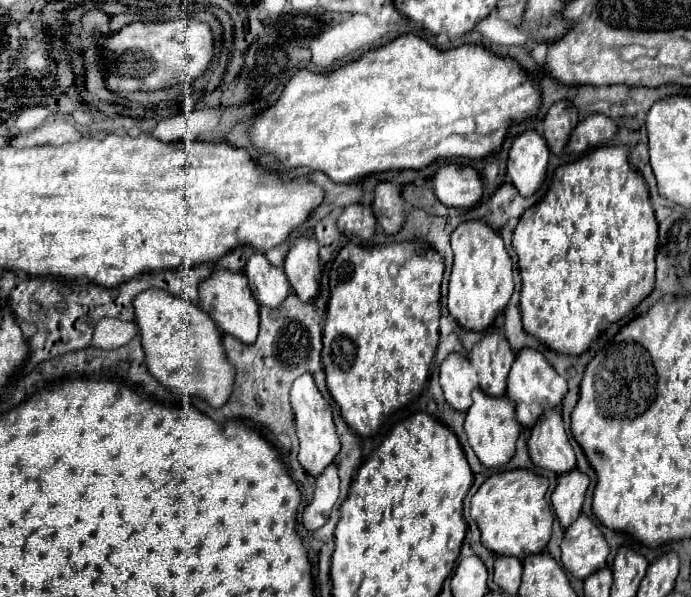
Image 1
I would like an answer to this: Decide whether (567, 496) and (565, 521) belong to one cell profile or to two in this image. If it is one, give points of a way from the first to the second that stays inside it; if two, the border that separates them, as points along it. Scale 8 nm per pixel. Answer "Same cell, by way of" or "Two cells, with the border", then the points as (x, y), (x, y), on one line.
Same cell, by way of (556, 502)

